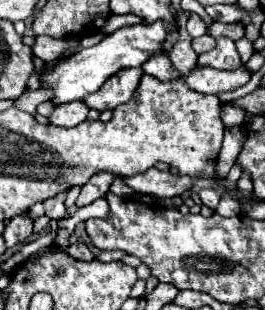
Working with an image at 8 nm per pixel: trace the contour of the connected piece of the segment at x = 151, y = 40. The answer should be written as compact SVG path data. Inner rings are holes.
M156 20L152 24L134 24L134 26L124 26L118 28L116 32L104 36L96 46L84 48L78 54L58 62L52 70L42 72L40 82L42 86L50 86L54 90L52 104L62 104L62 102L72 102L72 100L82 100L84 96L96 92L108 78L112 78L116 72L124 68L140 68L146 60L150 60L154 54L164 52L160 44L164 44L164 36L172 32L172 28L180 28L178 20L172 24L164 24L164 20Z

